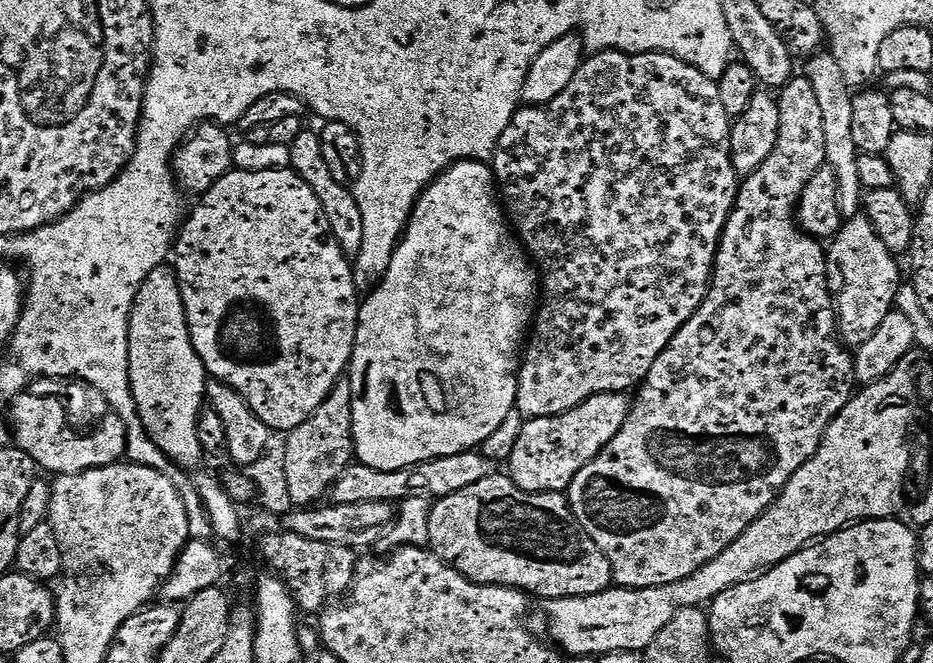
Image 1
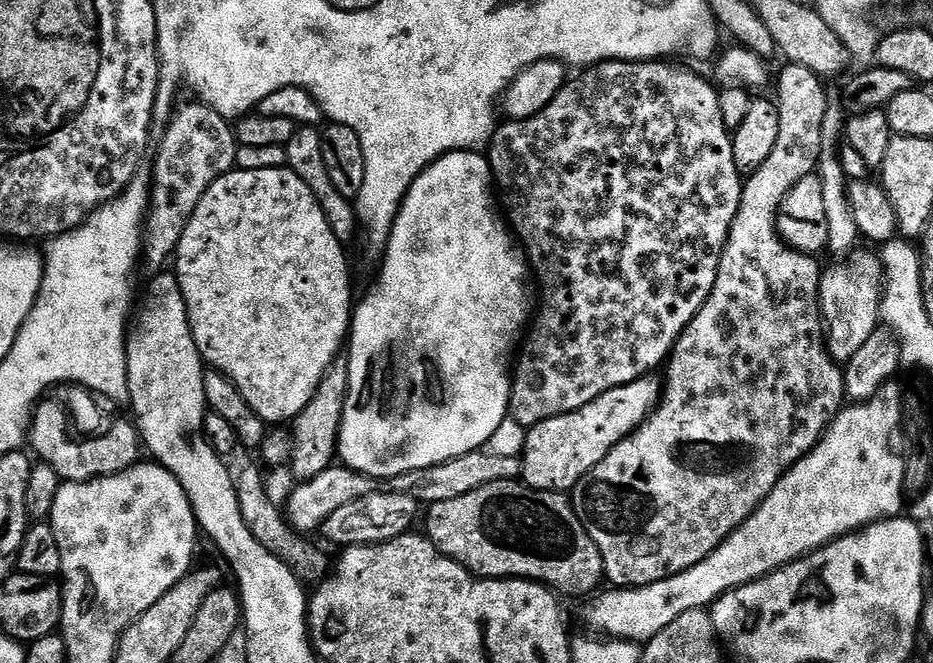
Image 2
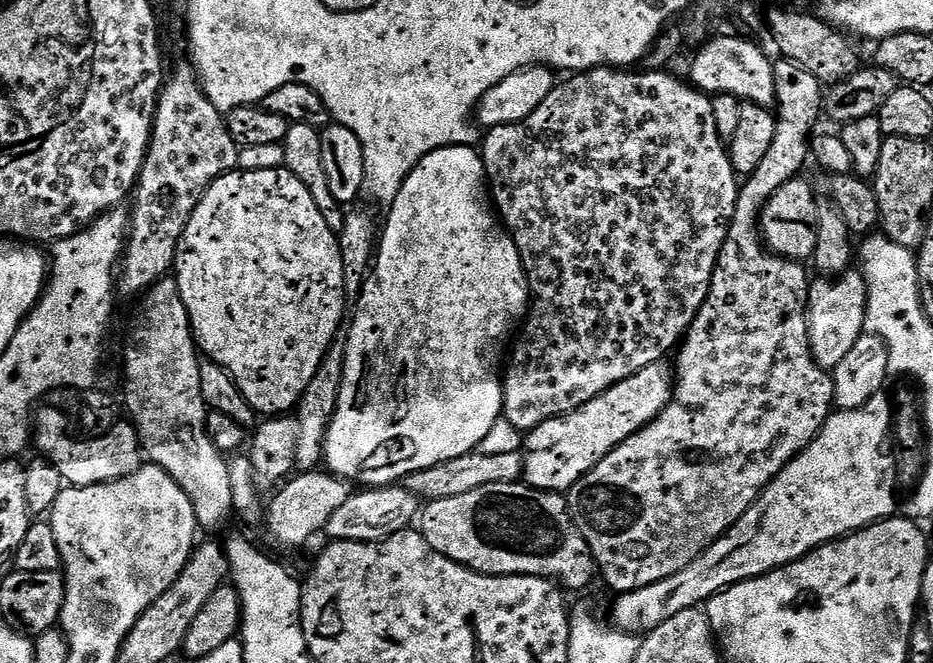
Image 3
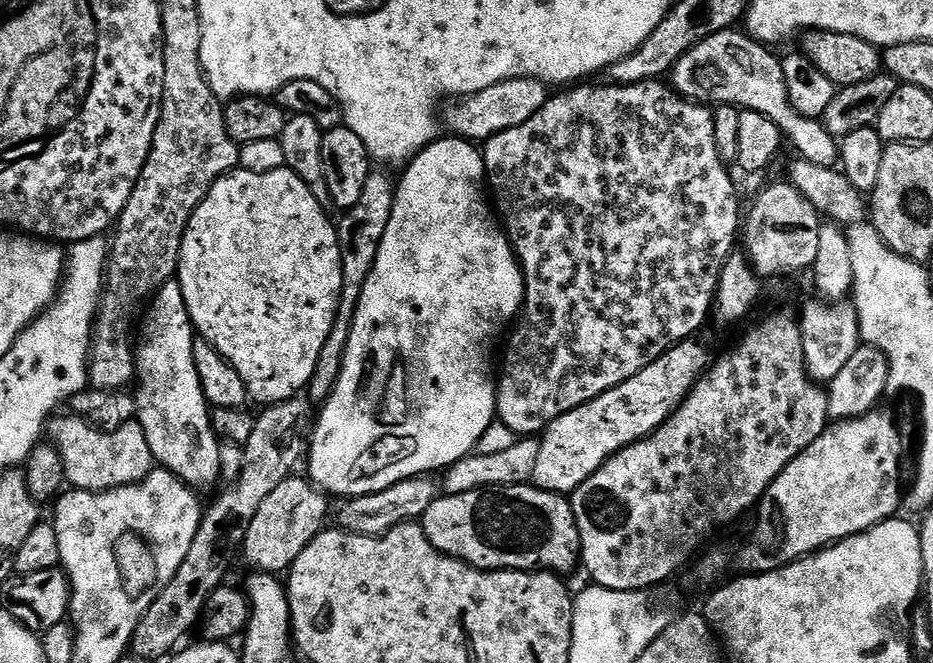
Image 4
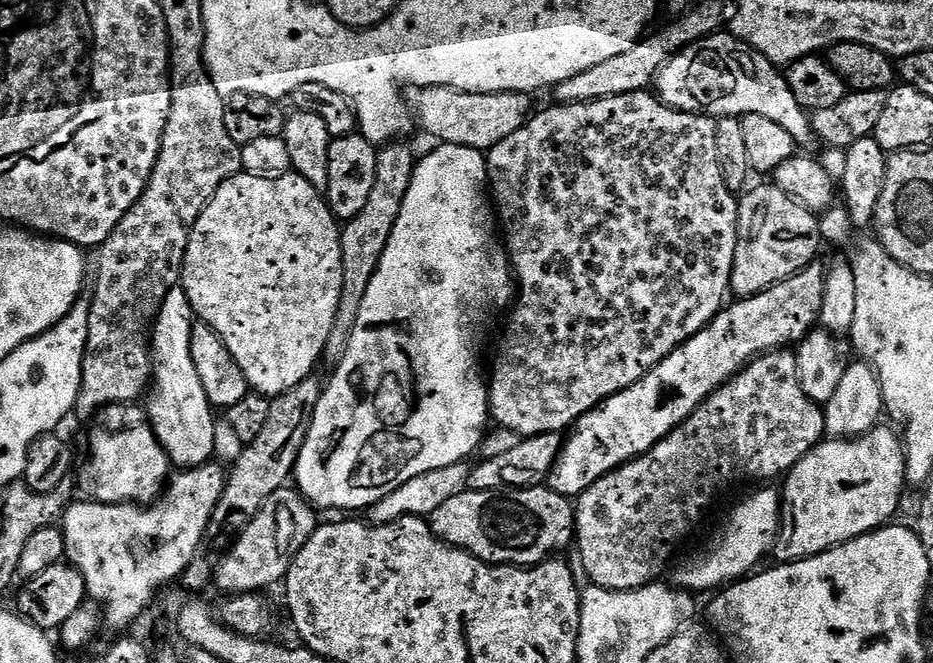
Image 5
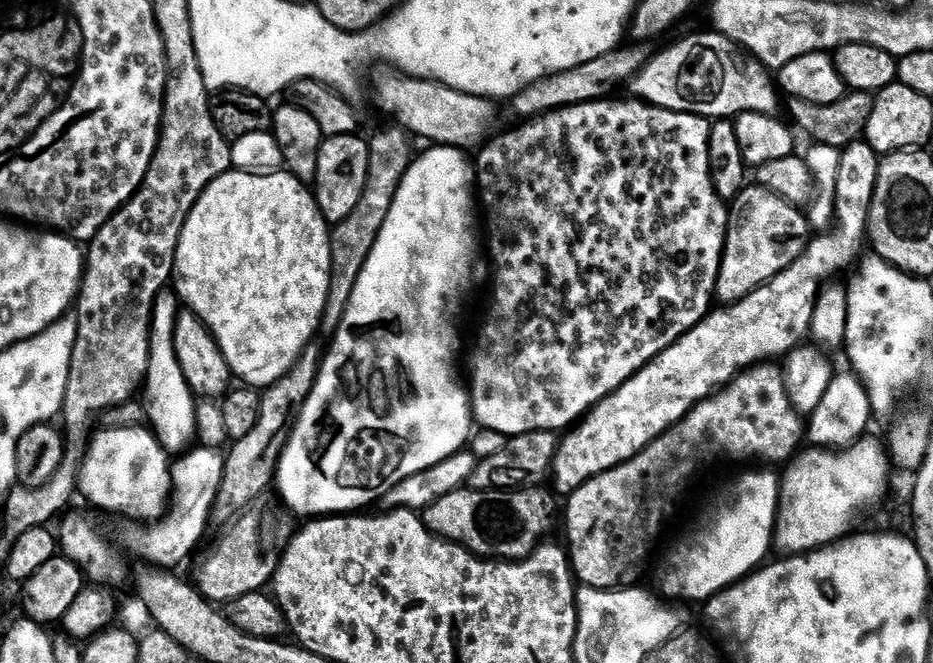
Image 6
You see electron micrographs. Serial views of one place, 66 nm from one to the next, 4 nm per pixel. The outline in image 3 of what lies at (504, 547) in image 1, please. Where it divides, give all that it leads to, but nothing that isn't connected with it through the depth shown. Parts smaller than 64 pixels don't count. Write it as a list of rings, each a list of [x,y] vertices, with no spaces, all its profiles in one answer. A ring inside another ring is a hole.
[[[523,482],[484,485],[454,498],[427,501],[418,517],[418,530],[438,554],[487,576],[541,576],[564,590],[584,588],[598,576],[596,560],[578,530],[569,501],[561,493],[539,492]]]

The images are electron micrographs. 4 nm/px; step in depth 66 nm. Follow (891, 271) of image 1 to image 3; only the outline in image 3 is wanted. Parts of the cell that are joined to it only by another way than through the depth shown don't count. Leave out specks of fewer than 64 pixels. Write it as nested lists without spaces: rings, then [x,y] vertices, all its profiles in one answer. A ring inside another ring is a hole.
[[[849,270],[835,282],[820,283],[824,284],[813,283],[808,290],[808,333],[812,342],[812,356],[823,368],[835,370],[842,358],[854,350],[854,342],[865,335],[868,281],[863,271]]]

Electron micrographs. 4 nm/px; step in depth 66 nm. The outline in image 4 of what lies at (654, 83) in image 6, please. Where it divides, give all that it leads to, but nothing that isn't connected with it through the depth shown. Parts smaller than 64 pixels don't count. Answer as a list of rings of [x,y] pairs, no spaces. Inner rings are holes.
[[[743,31],[719,32],[702,42],[698,42],[698,46],[691,48],[673,66],[670,73],[670,84],[685,100],[691,100],[694,104],[703,104],[705,106],[732,104],[741,110],[766,114],[766,118],[770,118],[770,122],[774,122],[774,126],[780,128],[783,139],[787,143],[789,140],[796,147],[795,155],[799,159],[814,162],[814,166],[836,168],[840,163],[840,145],[837,137],[830,135],[819,119],[802,116],[794,110],[786,86],[786,74],[784,73],[781,57],[779,55],[776,57],[772,52],[775,51],[771,47],[758,43]]]

